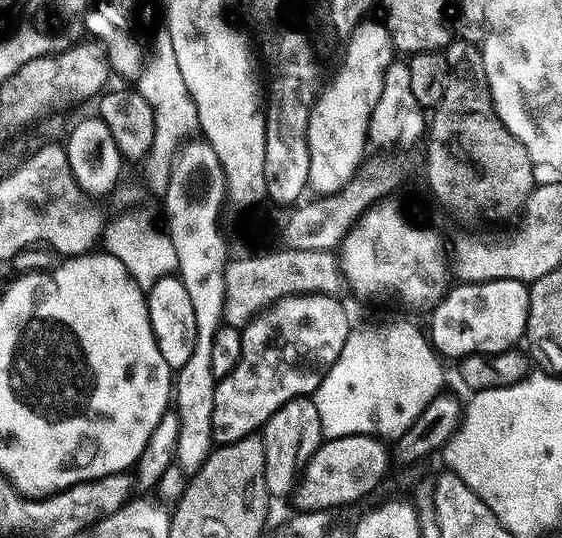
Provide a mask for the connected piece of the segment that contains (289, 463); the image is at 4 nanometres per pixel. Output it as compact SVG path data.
M299 397L283 404L261 429L265 450L265 480L272 497L285 497L295 488L299 471L323 441L319 412L312 397Z

